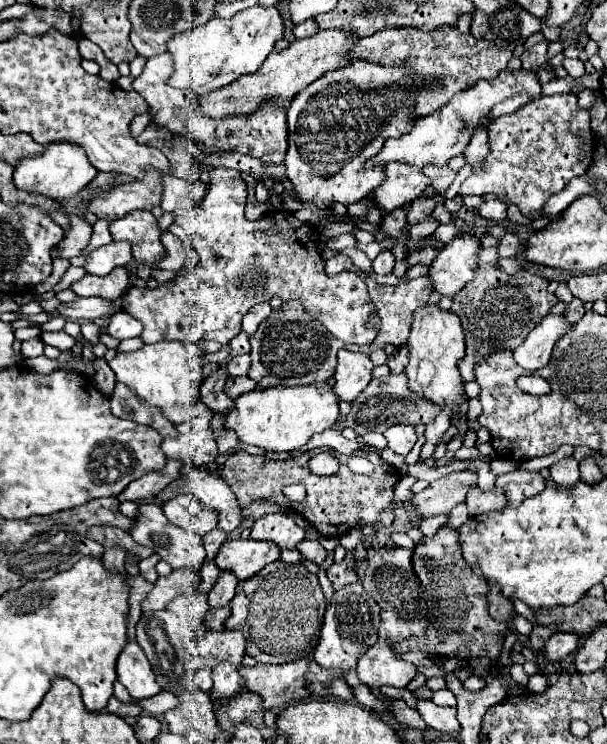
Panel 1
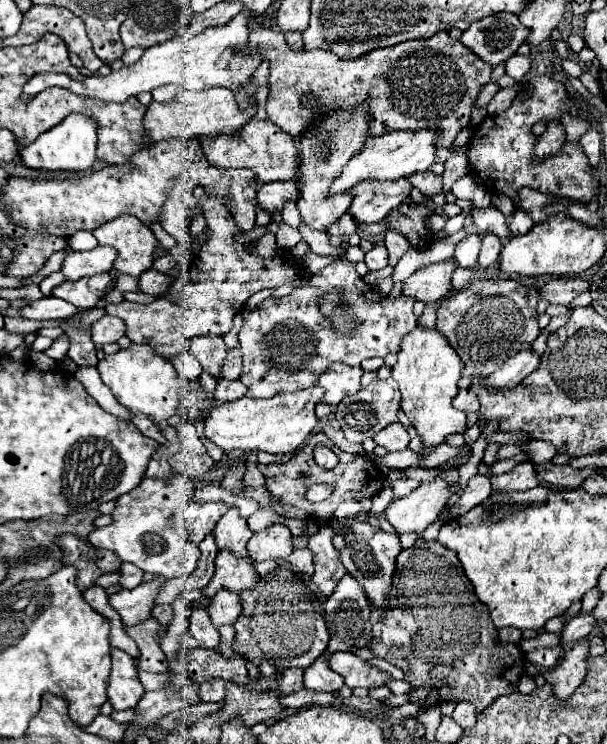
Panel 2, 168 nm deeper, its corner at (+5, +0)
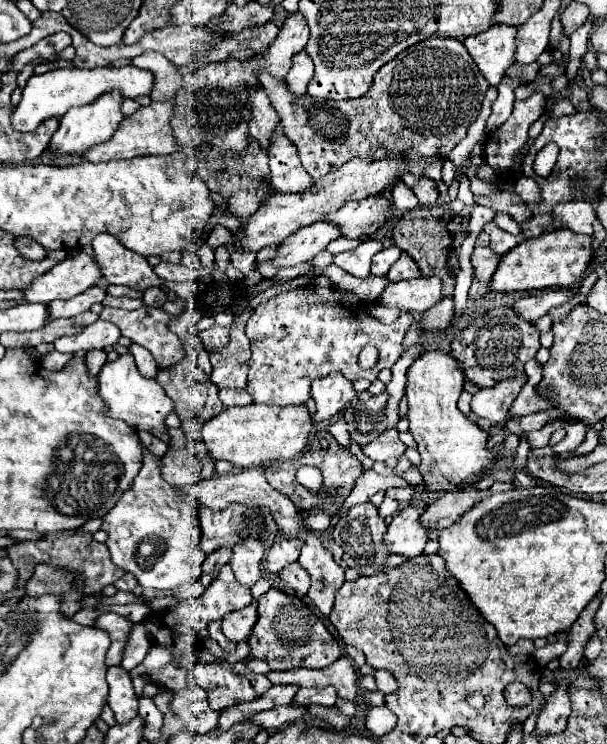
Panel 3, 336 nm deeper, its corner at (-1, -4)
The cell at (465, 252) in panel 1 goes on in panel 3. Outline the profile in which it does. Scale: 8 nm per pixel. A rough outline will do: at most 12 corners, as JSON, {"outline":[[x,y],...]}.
{"outline":[[418,276],[390,284],[386,306],[426,312],[442,300],[442,280]]}

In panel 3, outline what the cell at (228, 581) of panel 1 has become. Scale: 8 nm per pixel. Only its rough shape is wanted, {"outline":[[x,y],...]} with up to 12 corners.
{"outline":[[256,604],[234,610],[220,622],[232,642],[248,640]]}

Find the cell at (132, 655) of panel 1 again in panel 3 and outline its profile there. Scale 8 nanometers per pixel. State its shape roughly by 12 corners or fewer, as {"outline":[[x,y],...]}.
{"outline":[[120,664],[108,668],[108,706],[116,722],[138,714],[132,676]]}

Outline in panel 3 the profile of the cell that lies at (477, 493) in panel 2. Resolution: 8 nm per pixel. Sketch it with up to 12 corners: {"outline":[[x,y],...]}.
{"outline":[[478,488],[450,490],[432,502],[422,524],[448,528],[482,498]]}

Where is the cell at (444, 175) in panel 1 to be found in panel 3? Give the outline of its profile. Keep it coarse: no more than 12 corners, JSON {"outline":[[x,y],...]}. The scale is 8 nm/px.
{"outline":[[406,172],[400,180],[422,206],[438,202],[434,180]]}

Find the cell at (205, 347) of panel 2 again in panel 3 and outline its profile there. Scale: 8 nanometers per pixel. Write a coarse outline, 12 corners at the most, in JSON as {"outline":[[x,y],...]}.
{"outline":[[212,326],[200,332],[206,352],[220,350],[230,340],[230,328]]}

